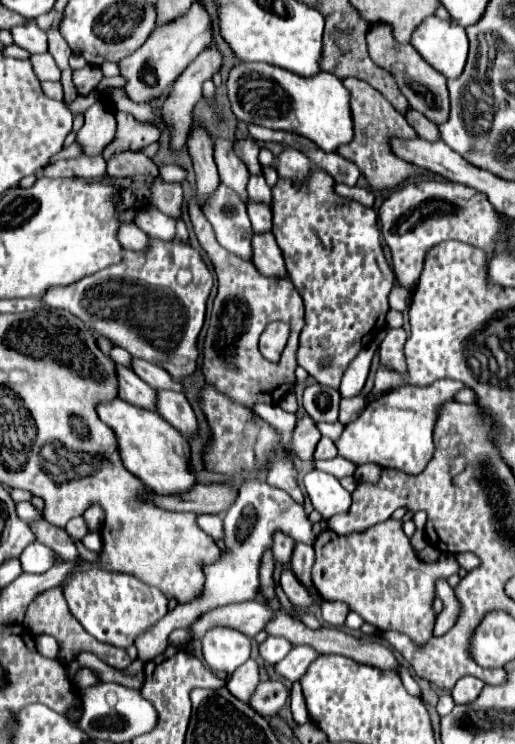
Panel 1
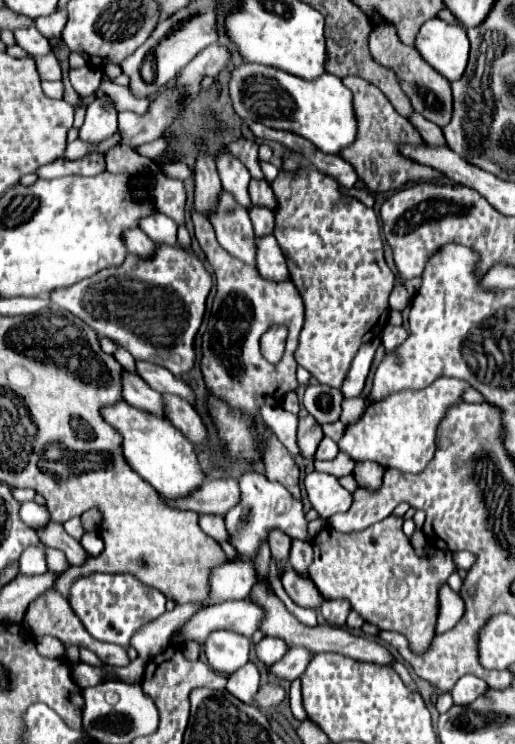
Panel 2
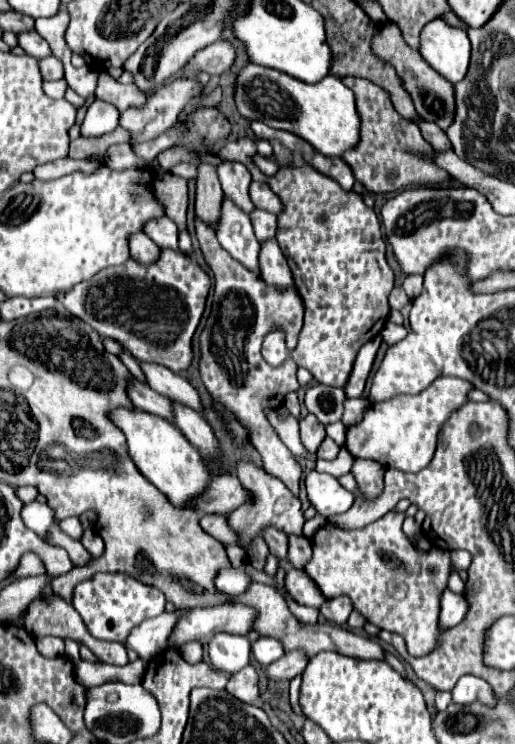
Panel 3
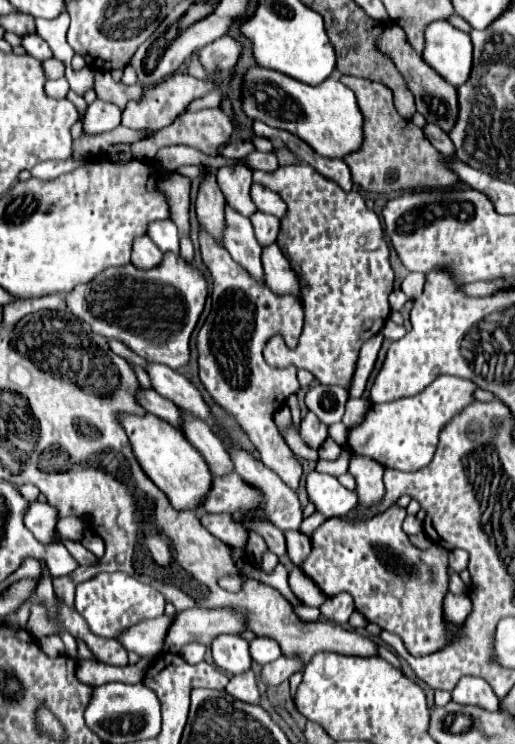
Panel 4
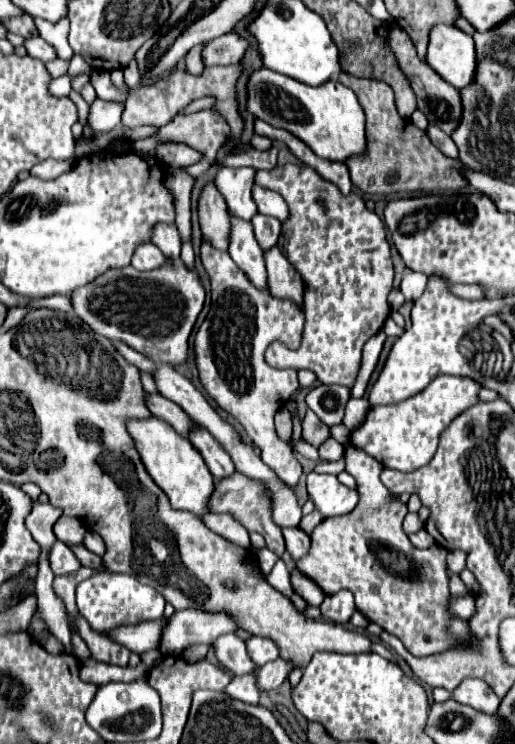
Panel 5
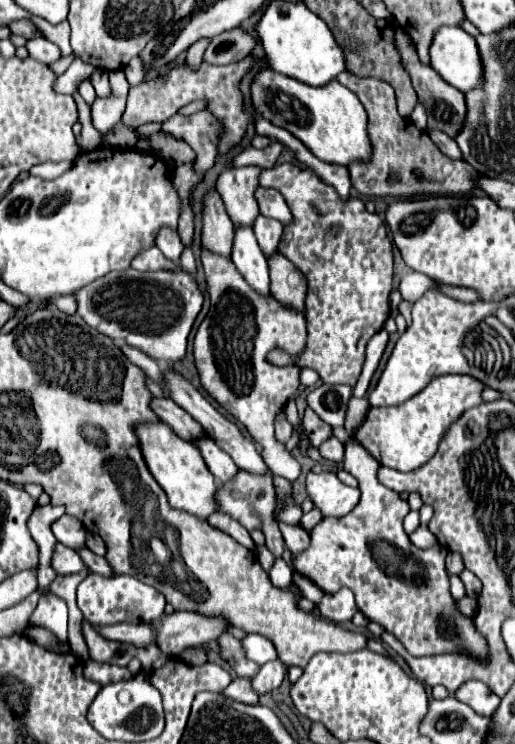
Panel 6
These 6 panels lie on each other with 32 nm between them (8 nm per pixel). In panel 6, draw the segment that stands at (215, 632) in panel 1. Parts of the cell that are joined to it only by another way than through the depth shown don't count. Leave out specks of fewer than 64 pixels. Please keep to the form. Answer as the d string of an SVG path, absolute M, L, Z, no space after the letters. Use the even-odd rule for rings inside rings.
M224 634L220 636L218 640L218 646L220 646L220 658L224 662L230 664L230 668L238 674L238 676L246 676L246 678L254 678L256 672L258 672L258 664L248 660L246 654L244 654L244 648L240 644L238 638L234 638L232 634Z

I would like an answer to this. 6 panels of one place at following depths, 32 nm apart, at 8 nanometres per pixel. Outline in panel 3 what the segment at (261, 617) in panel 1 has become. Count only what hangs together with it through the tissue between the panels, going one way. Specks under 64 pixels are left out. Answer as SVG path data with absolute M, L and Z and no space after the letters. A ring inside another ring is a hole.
M218 604L210 608L194 608L180 624L172 630L170 648L180 648L184 642L196 640L202 646L208 644L208 636L212 632L232 632L248 636L254 630L258 612L252 606L244 604Z

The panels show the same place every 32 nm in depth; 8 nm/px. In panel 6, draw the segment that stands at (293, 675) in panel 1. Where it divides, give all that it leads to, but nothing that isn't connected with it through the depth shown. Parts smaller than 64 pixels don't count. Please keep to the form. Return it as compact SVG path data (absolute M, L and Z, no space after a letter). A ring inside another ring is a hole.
M280 660L268 662L254 676L254 682L252 684L254 684L254 688L256 688L258 694L266 694L268 690L276 690L282 684L286 672L288 672L288 666L284 662L280 662Z

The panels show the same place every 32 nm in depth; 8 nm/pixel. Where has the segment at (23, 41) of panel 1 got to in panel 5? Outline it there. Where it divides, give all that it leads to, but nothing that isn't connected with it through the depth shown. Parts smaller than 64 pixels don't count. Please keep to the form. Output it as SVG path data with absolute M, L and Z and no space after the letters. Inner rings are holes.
M28 36L24 40L24 48L28 50L28 54L32 58L38 58L42 62L48 62L48 60L54 60L56 58L54 48L48 42L44 42L40 36Z

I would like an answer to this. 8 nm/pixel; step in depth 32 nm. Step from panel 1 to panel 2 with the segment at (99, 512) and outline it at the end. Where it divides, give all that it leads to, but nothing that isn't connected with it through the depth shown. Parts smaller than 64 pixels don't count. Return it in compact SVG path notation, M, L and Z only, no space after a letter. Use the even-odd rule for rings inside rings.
M90 508L90 510L86 510L86 512L82 514L82 520L84 520L84 528L86 528L86 530L96 530L96 526L98 526L100 520L102 520L102 514L100 514L98 508Z

